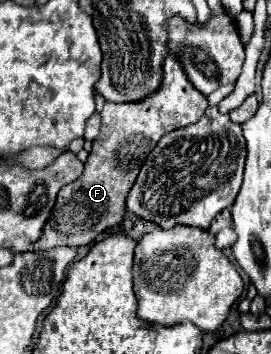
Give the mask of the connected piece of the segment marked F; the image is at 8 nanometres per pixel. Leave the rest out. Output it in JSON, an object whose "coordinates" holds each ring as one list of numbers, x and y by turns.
{"coordinates":[[168,56,162,70,162,84,150,96,128,104,104,104,100,112,102,130,94,140,92,152,88,154,84,174,58,192,52,218,44,224,40,240,34,242,34,250,40,252,58,246,88,246,100,232,120,224,126,214,126,196,134,186,146,156,152,152,158,140,170,130,194,124,202,118,208,102,186,80,186,74,182,72,182,68,178,68,178,60,174,60,174,56]]}

